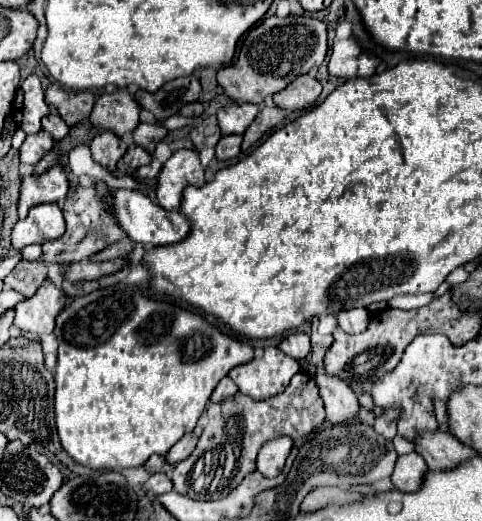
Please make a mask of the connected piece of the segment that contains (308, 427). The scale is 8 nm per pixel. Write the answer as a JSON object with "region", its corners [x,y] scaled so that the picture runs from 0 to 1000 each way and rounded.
{"region":[[[622,712],[606,724],[606,735],[585,758],[560,762],[552,770],[523,770],[519,762],[490,754],[485,762],[465,766],[461,774],[436,774],[427,797],[432,816],[423,820],[402,873],[369,889],[357,912],[361,942],[411,962],[465,958],[469,946],[485,942],[485,935],[494,935],[494,927],[510,912],[519,912],[519,904],[531,904],[535,866],[560,843],[589,835],[622,843],[643,835],[643,827],[672,812],[672,774],[656,727],[643,716]]]}

